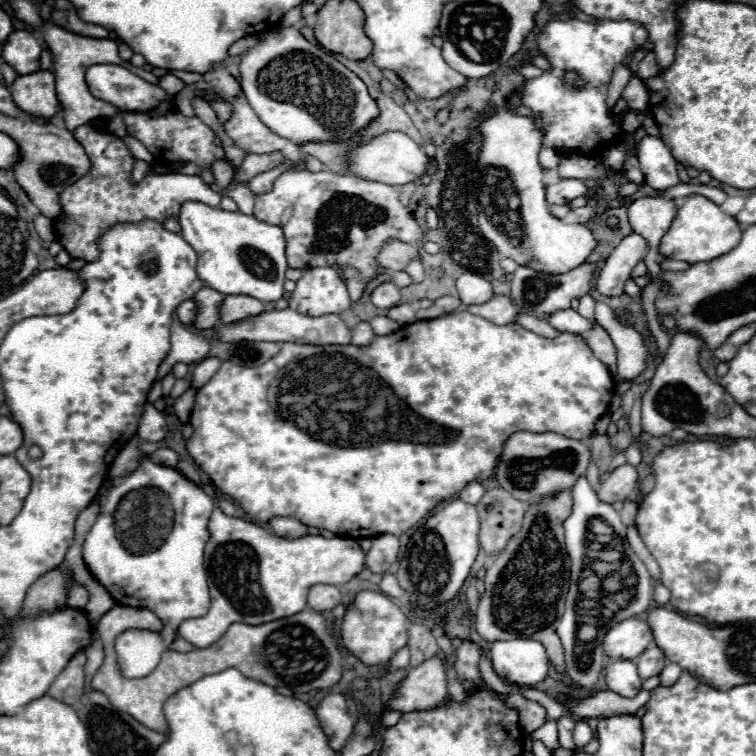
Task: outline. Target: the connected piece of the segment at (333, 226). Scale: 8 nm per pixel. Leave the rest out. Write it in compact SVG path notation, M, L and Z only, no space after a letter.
M296 170L284 172L276 178L272 192L256 196L256 218L268 224L276 224L284 230L288 242L288 266L290 268L312 268L312 266L334 266L334 264L348 264L362 272L366 280L378 274L376 254L380 246L388 238L398 238L404 242L422 240L422 226L414 218L410 208L404 208L398 200L398 188L370 182L358 176L340 176L334 172L310 172L310 170Z

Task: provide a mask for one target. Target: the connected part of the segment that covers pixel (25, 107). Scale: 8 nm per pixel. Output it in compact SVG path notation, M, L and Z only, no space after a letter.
M38 70L28 76L16 78L10 86L10 92L14 104L28 116L50 120L62 110L54 90L52 70Z

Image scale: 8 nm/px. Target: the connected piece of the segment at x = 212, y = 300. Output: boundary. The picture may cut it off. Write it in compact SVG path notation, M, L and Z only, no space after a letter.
M204 286L196 292L194 296L194 302L198 304L198 316L194 318L194 328L198 330L206 330L206 328L212 328L220 318L218 318L218 306L222 302L222 294Z

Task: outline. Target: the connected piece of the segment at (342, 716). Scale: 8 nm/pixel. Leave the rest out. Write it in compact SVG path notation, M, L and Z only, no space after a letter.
M328 694L316 708L316 716L320 720L324 734L330 740L330 748L338 752L354 732L358 708L354 700L342 694Z

